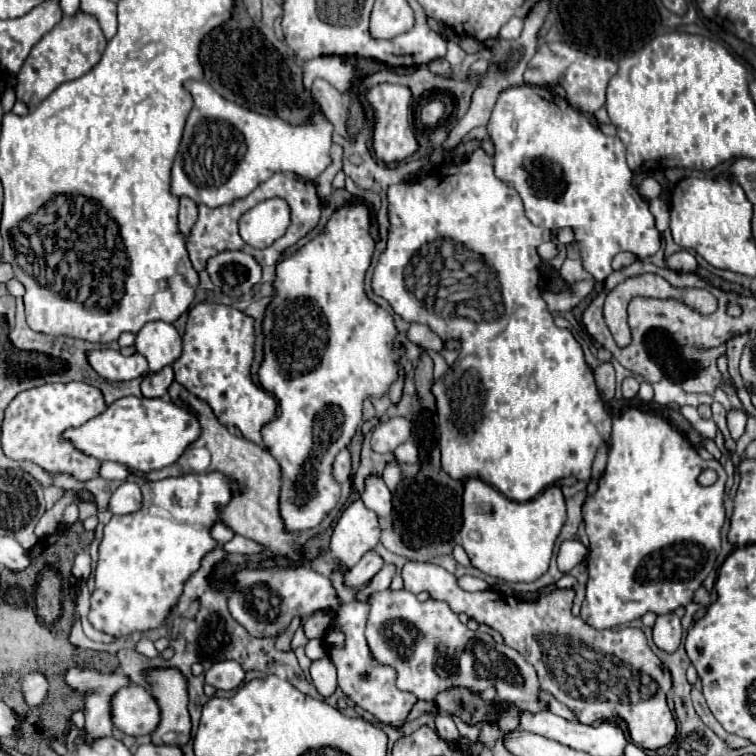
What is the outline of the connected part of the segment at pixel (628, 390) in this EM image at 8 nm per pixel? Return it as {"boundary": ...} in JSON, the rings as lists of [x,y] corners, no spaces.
{"boundary":[[[627,377],[625,381],[623,381],[623,397],[629,401],[629,399],[635,399],[637,397],[637,393],[639,393],[639,383],[633,379],[633,377]]]}

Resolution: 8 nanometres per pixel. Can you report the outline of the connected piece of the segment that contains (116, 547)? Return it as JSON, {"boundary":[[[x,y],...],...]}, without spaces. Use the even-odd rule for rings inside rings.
{"boundary":[[[191,473],[183,477],[169,477],[163,481],[145,481],[141,491],[143,507],[137,513],[113,515],[113,519],[105,525],[105,535],[99,545],[95,591],[91,595],[91,609],[87,617],[95,629],[109,635],[147,631],[159,627],[167,619],[171,605],[175,605],[179,593],[183,591],[185,579],[195,569],[199,569],[201,557],[217,545],[217,541],[209,537],[209,527],[219,521],[219,505],[225,505],[231,499],[233,491],[239,491],[239,485],[235,481],[227,481],[221,473]]]}

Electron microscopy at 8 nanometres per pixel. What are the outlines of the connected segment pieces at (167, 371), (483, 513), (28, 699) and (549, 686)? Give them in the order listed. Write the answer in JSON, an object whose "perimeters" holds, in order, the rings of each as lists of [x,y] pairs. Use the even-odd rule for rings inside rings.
{"perimeters":[[[[171,365],[163,367],[157,373],[143,375],[143,381],[141,381],[143,397],[163,397],[167,393],[167,387],[171,385],[171,381],[173,381],[173,369],[171,369]]],[[[481,479],[465,481],[461,547],[473,567],[505,581],[535,581],[551,561],[553,543],[565,523],[565,499],[559,485],[547,487],[535,499],[515,503]]],[[[31,671],[31,673],[23,675],[23,681],[25,681],[25,685],[23,685],[23,701],[25,701],[25,705],[29,709],[35,709],[35,707],[39,707],[39,705],[43,705],[47,701],[49,685],[47,685],[47,681],[43,683],[39,677],[41,677],[39,671]]],[[[405,563],[401,569],[401,577],[405,581],[405,589],[411,593],[427,591],[433,599],[445,601],[455,613],[467,613],[477,623],[485,623],[501,633],[507,647],[515,649],[531,663],[537,671],[539,683],[545,691],[549,691],[557,701],[567,705],[581,723],[593,725],[599,721],[619,719],[625,721],[627,733],[635,745],[641,749],[659,749],[671,743],[675,737],[677,725],[667,707],[667,691],[671,689],[671,675],[665,671],[661,659],[651,651],[645,643],[645,633],[635,627],[621,627],[621,629],[593,629],[581,617],[571,615],[571,603],[575,593],[571,589],[555,589],[545,599],[535,603],[521,601],[511,595],[503,595],[497,591],[483,591],[483,593],[467,593],[459,587],[457,577],[447,573],[443,567],[433,563]]]]}

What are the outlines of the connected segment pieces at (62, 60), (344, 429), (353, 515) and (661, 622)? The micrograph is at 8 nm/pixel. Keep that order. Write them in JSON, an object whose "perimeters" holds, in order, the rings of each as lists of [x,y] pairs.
{"perimeters":[[[[77,13],[75,17],[63,17],[29,53],[25,65],[17,73],[17,99],[35,109],[45,97],[49,97],[61,83],[73,81],[87,73],[101,57],[107,39],[103,37],[99,23],[91,15]]],[[[349,203],[349,205],[343,205],[341,209],[337,209],[333,213],[333,217],[329,219],[325,231],[321,235],[317,235],[311,243],[303,245],[299,251],[295,251],[291,255],[291,259],[285,259],[277,265],[277,279],[275,279],[275,297],[271,301],[271,305],[267,307],[265,311],[265,321],[263,321],[263,331],[265,331],[265,361],[259,369],[259,381],[261,381],[261,387],[265,391],[269,391],[277,401],[279,401],[279,409],[281,409],[281,415],[273,421],[269,421],[267,425],[263,425],[261,429],[261,435],[263,435],[263,443],[267,447],[267,451],[275,457],[275,461],[279,463],[281,467],[281,493],[279,493],[279,513],[281,513],[281,521],[285,525],[285,531],[295,535],[295,533],[303,533],[303,531],[309,531],[313,527],[317,527],[333,509],[335,505],[339,503],[339,497],[341,497],[341,485],[335,481],[333,477],[333,461],[337,457],[337,453],[349,445],[351,437],[355,435],[355,431],[359,429],[361,425],[361,409],[363,409],[363,399],[365,397],[381,397],[387,393],[389,385],[397,379],[397,365],[395,365],[395,359],[399,357],[399,349],[395,349],[393,341],[395,341],[395,335],[397,335],[397,329],[395,329],[395,323],[393,323],[393,317],[383,311],[381,307],[377,307],[375,303],[371,303],[367,297],[365,297],[365,291],[363,291],[363,277],[365,277],[365,271],[371,263],[371,255],[373,255],[373,239],[369,235],[369,221],[371,221],[371,215],[369,215],[369,207],[365,203]]],[[[361,499],[347,505],[331,535],[331,559],[351,569],[379,543],[377,515]]],[[[665,613],[659,615],[655,625],[653,625],[653,641],[659,649],[673,653],[683,637],[683,629],[681,629],[681,621],[675,613]]]]}

